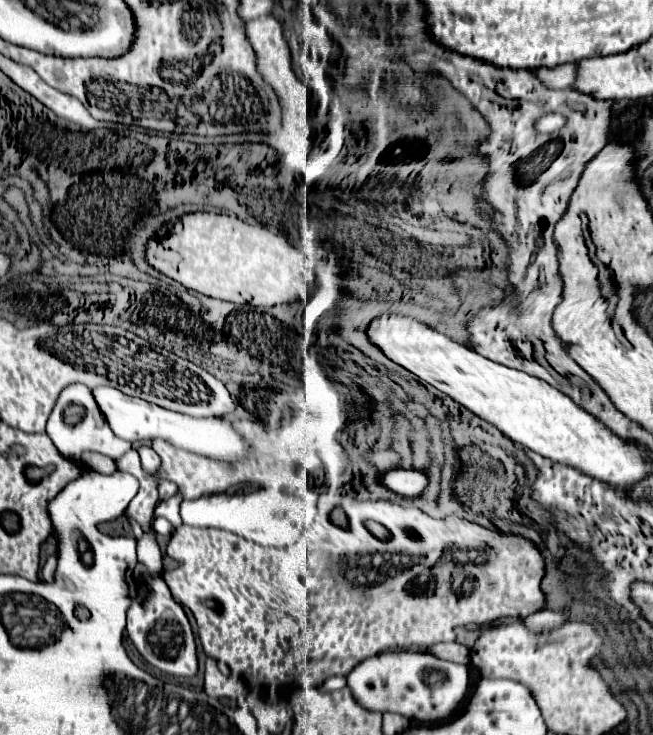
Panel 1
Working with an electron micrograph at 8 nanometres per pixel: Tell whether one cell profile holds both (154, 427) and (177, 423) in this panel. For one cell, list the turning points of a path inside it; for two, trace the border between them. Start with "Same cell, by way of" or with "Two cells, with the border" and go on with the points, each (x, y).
Same cell, by way of (165, 427)

